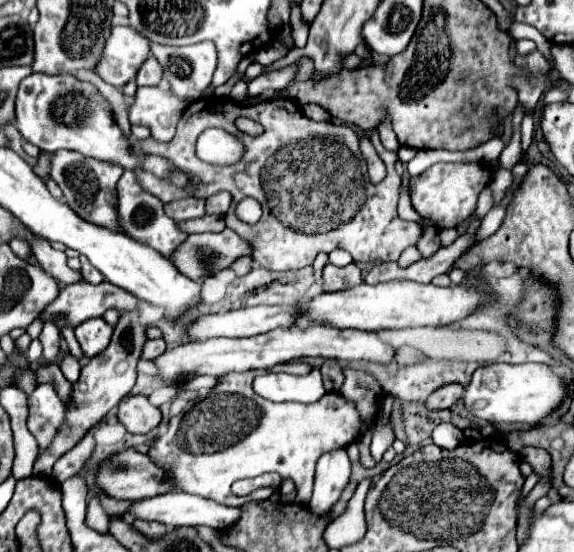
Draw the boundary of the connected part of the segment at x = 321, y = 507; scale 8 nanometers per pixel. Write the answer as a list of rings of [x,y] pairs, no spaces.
[[[343,448],[335,452],[325,452],[317,460],[315,486],[313,486],[313,498],[309,502],[309,510],[313,514],[329,512],[331,504],[339,500],[345,484],[349,482],[349,474],[351,474],[351,462]]]

